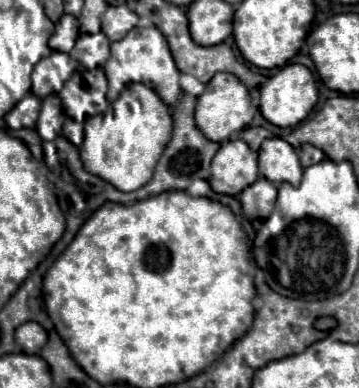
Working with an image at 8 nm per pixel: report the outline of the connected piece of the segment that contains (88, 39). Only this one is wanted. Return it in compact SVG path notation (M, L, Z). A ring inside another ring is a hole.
M103 32L81 34L69 53L79 64L79 71L101 68L109 58L109 40Z

